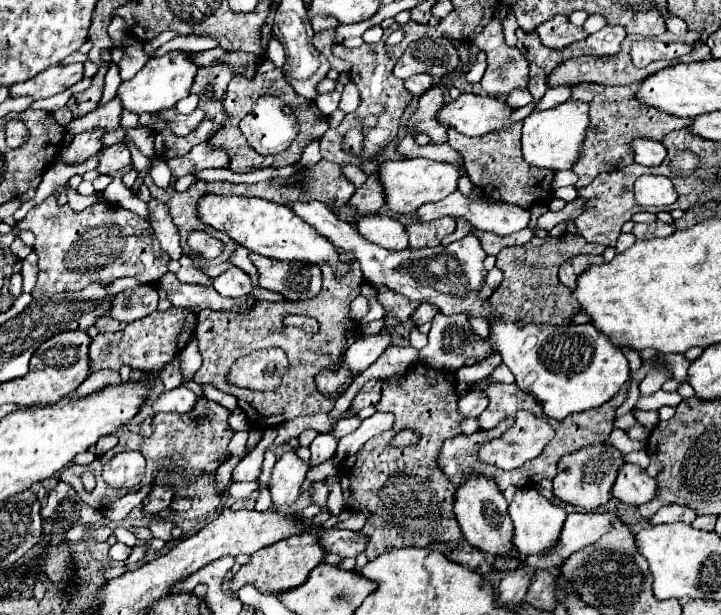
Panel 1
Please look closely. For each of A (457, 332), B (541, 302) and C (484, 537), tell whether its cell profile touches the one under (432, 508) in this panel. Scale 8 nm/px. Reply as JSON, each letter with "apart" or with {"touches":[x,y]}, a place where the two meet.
{"A":{"touches":[436,368]},"B":"apart","C":{"touches":[460,528]}}

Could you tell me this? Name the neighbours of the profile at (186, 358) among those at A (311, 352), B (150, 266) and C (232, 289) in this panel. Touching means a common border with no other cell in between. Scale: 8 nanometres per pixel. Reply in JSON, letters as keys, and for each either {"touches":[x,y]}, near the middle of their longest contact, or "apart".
{"A":{"touches":[200,355]},"B":"apart","C":"apart"}

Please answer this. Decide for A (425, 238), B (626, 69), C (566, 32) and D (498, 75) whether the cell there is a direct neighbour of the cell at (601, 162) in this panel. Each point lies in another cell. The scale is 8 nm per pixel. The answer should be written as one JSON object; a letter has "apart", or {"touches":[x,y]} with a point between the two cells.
{"A":"apart","B":{"touches":[605,84]},"C":"apart","D":"apart"}

